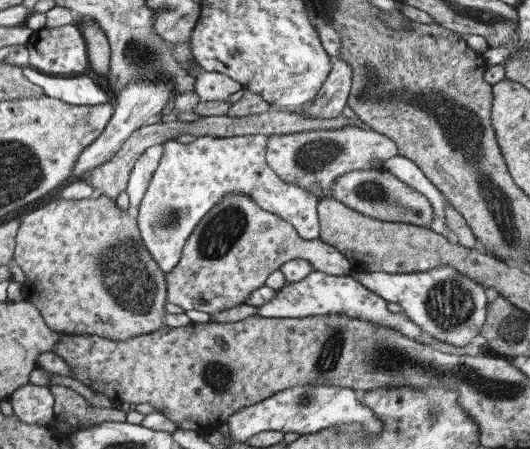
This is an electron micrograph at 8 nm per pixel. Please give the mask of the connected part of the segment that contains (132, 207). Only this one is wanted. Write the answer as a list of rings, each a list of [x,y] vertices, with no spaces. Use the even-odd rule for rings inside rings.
[[[155,145],[146,148],[132,166],[129,178],[124,188],[128,196],[128,210],[137,212],[145,189],[153,176],[157,163],[161,158],[163,145]]]

